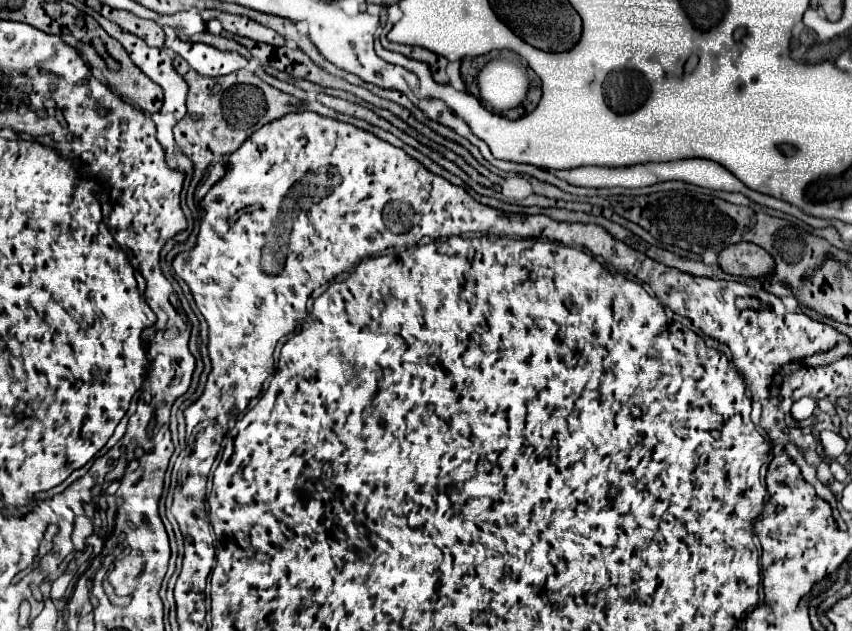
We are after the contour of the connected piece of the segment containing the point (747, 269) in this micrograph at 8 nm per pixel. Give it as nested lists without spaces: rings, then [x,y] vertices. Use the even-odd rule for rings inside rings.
[[[735,243],[719,253],[719,267],[729,275],[755,279],[773,271],[773,257],[753,243]]]

